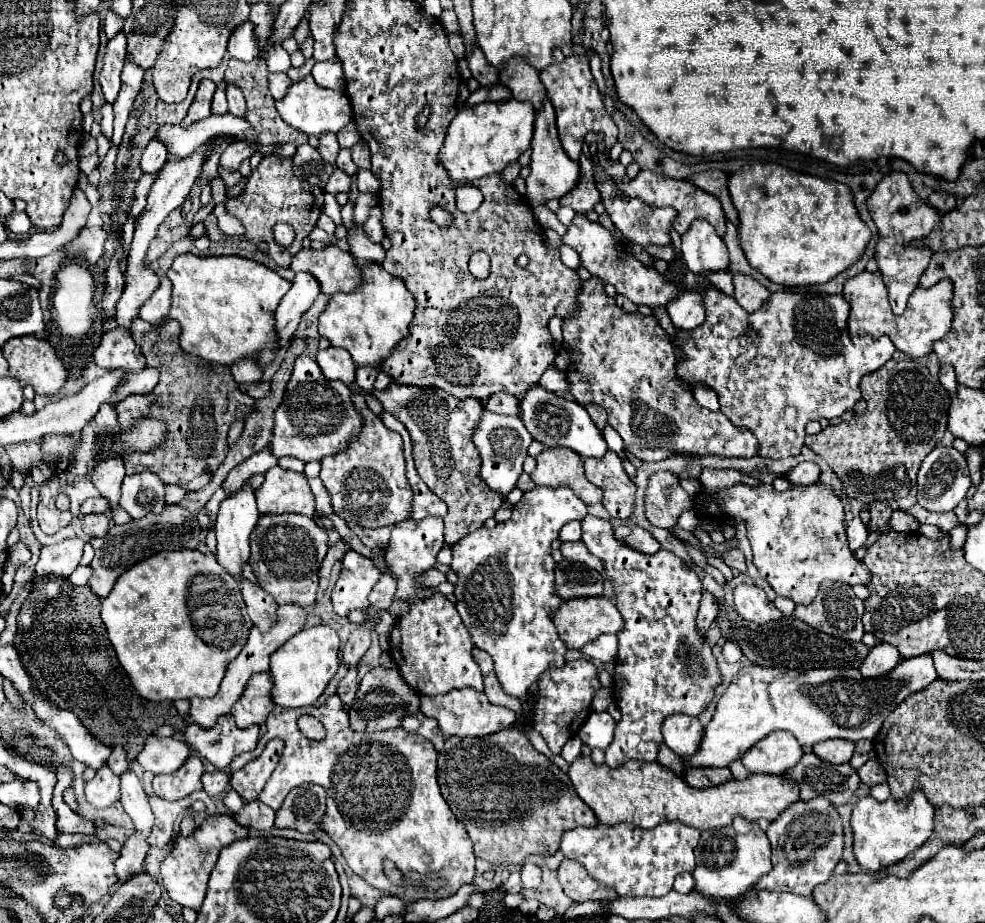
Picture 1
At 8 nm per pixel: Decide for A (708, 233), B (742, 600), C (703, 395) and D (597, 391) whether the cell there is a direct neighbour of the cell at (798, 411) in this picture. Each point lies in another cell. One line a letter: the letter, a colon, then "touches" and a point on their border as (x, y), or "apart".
A: touches (689, 268)
B: apart
C: touches (710, 388)
D: touches (742, 427)

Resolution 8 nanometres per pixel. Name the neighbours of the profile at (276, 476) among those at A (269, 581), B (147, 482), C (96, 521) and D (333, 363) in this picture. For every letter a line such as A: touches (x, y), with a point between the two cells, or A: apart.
A: touches (297, 513)
B: apart
C: apart
D: apart

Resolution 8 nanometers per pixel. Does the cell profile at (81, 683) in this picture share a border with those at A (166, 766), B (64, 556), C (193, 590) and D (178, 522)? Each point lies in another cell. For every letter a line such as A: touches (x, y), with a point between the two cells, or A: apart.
A: touches (143, 744)
B: touches (52, 575)
C: touches (120, 663)
D: touches (95, 592)

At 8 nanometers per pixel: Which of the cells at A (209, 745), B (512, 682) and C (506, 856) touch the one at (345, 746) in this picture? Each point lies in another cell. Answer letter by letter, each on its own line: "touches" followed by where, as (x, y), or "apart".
A: touches (246, 751)
B: apart
C: touches (452, 810)

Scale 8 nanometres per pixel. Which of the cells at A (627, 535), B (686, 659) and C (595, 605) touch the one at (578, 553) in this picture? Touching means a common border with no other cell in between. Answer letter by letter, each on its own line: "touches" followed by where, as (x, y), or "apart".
A: apart
B: touches (594, 555)
C: apart

